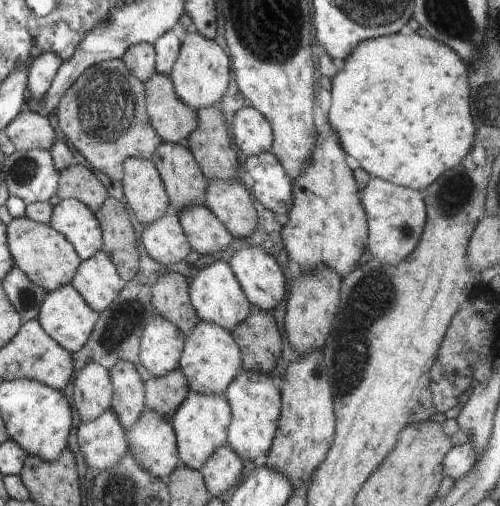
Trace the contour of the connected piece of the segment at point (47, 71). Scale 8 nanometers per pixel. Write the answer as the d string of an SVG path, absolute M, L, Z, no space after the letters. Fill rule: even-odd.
M54 52L40 54L28 67L28 97L40 102L44 98L58 68L62 66L60 56Z

